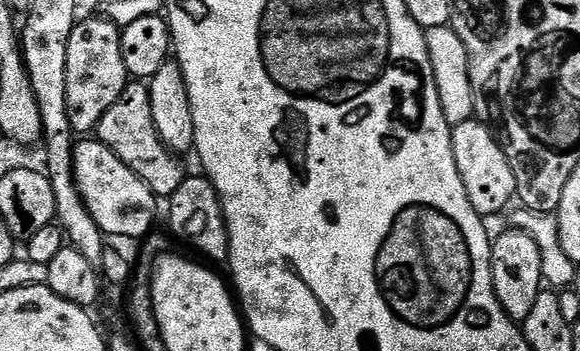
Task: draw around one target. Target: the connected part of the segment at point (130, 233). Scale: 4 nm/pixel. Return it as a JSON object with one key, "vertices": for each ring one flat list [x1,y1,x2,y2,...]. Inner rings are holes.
{"vertices":[[84,137,77,142,76,150,72,152,72,166,82,201,86,209,90,209,90,217,94,217,105,236,121,235,124,239,140,239,155,225,158,197,146,185,146,181,142,181,142,177,134,174,108,146,100,142,99,138]]}

